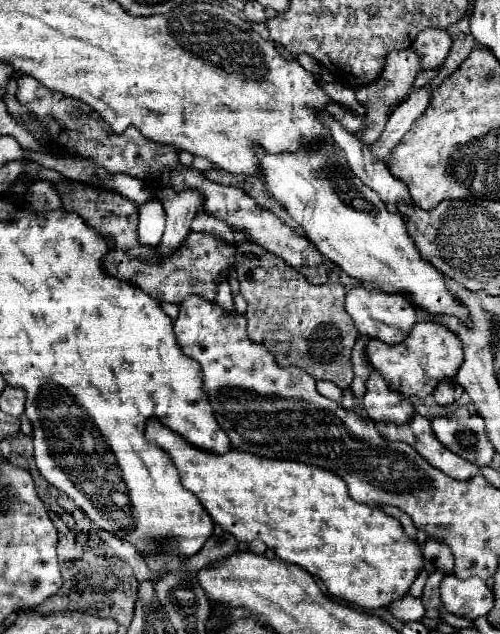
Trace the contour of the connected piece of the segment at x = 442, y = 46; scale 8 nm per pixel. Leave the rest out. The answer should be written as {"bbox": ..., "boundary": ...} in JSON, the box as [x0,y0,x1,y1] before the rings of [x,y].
{"bbox":[411,30,451,70],"boundary":[[[423,30],[411,44],[411,48],[417,48],[417,56],[423,70],[437,70],[451,48],[451,38],[445,30]]]}

